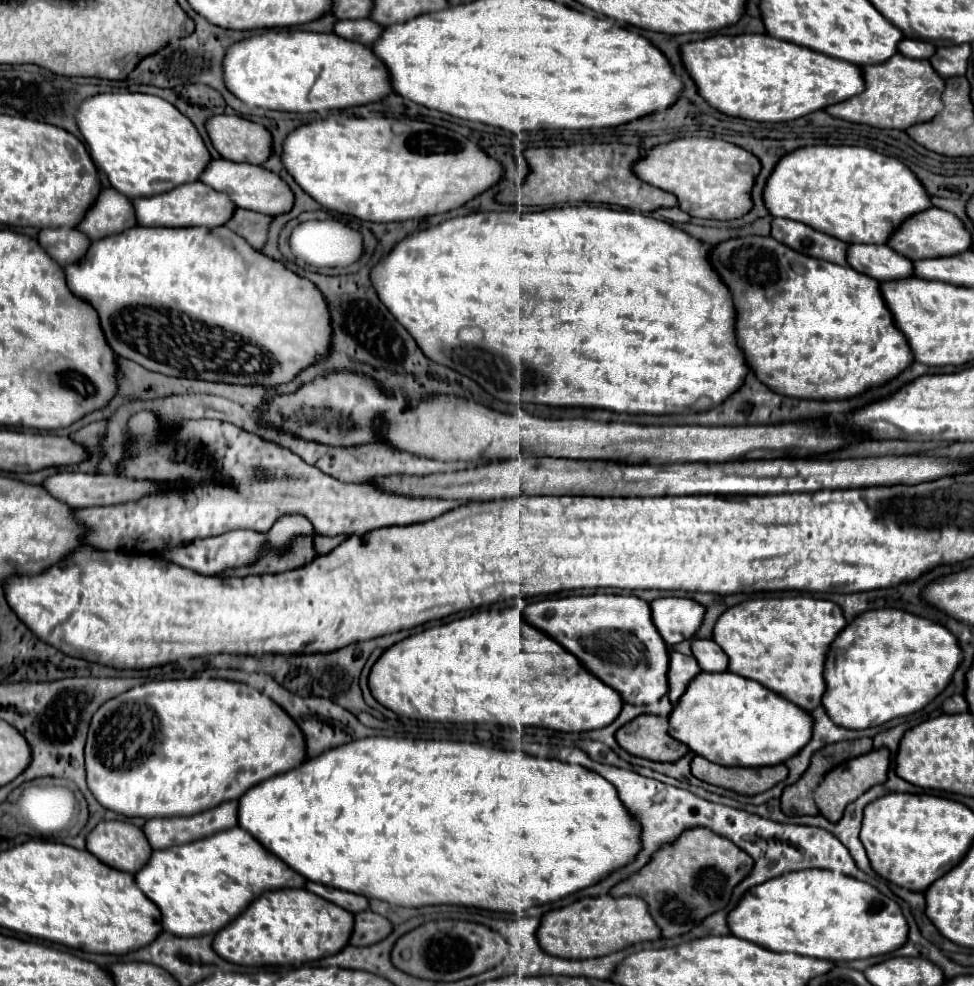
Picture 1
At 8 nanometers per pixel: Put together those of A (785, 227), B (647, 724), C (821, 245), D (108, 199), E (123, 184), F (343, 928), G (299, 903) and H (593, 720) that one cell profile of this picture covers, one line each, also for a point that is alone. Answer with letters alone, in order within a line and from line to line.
A C
B
D
E
F G
H

